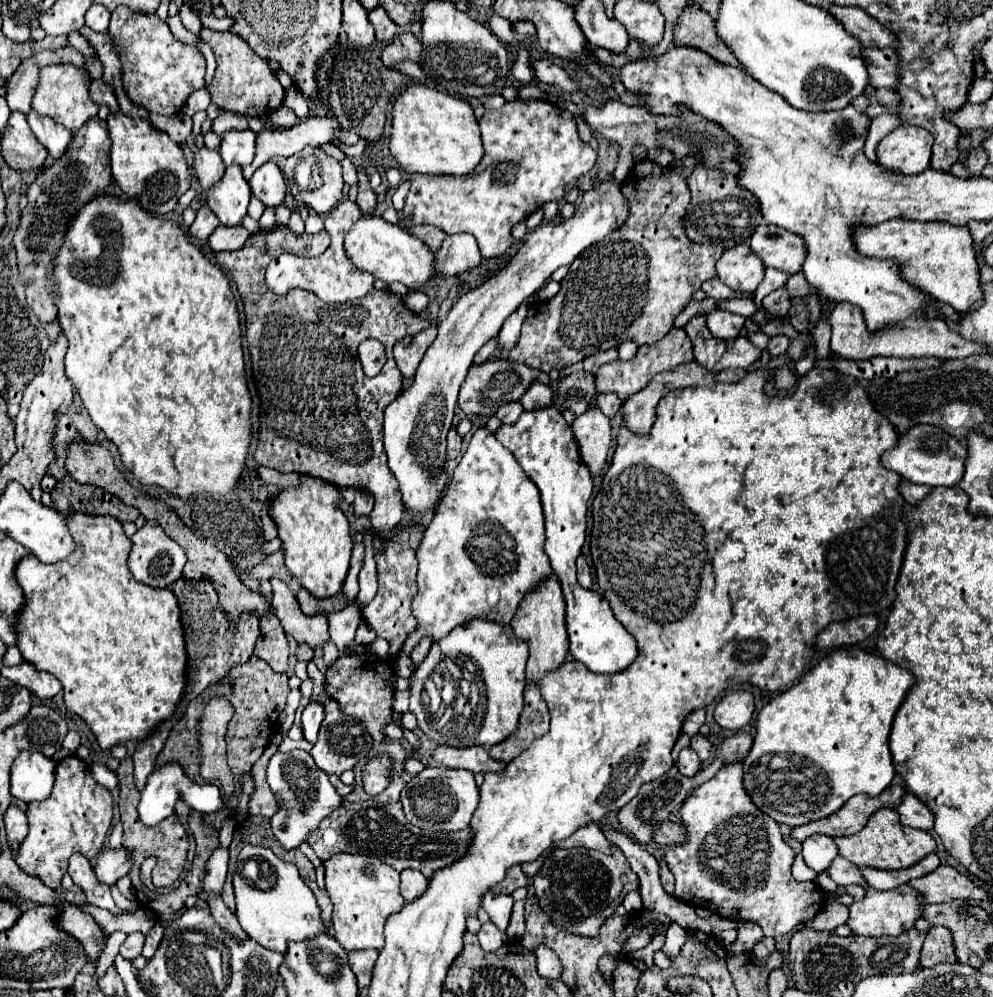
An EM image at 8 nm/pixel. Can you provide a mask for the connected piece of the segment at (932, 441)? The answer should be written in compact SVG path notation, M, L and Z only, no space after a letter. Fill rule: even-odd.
M914 424L908 432L900 434L898 444L882 454L882 466L896 472L900 478L924 486L956 486L964 476L966 448L948 432L932 424Z

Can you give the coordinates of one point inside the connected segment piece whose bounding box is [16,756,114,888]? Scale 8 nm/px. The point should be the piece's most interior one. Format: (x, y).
(75, 818)

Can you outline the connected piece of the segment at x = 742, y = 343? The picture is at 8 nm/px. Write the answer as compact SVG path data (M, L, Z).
M738 336L730 348L724 352L722 360L718 362L718 368L714 368L714 372L726 370L726 368L750 368L756 360L760 360L762 350L756 348L748 338Z

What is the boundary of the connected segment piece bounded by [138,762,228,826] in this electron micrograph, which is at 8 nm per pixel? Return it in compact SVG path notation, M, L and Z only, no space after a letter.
M170 762L170 764L162 764L158 766L150 776L148 776L148 784L142 790L142 798L138 804L138 814L144 826L154 826L160 824L164 818L168 818L170 814L174 814L174 806L178 800L184 800L190 808L194 808L200 814L214 814L220 810L226 810L226 800L222 798L218 786L214 784L196 784L192 782L184 770L180 768L178 762Z

